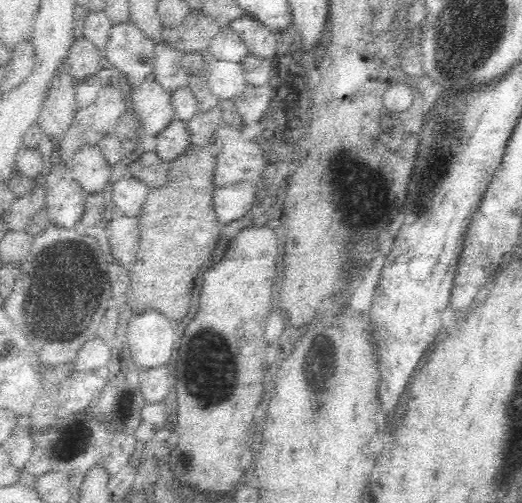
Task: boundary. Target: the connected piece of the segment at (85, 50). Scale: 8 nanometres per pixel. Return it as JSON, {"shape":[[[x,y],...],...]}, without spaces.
{"shape":[[[80,38],[70,48],[70,58],[68,58],[67,62],[68,74],[72,76],[74,86],[78,86],[84,76],[90,76],[90,74],[98,72],[100,56],[98,56],[96,47],[90,44],[90,41]]]}

